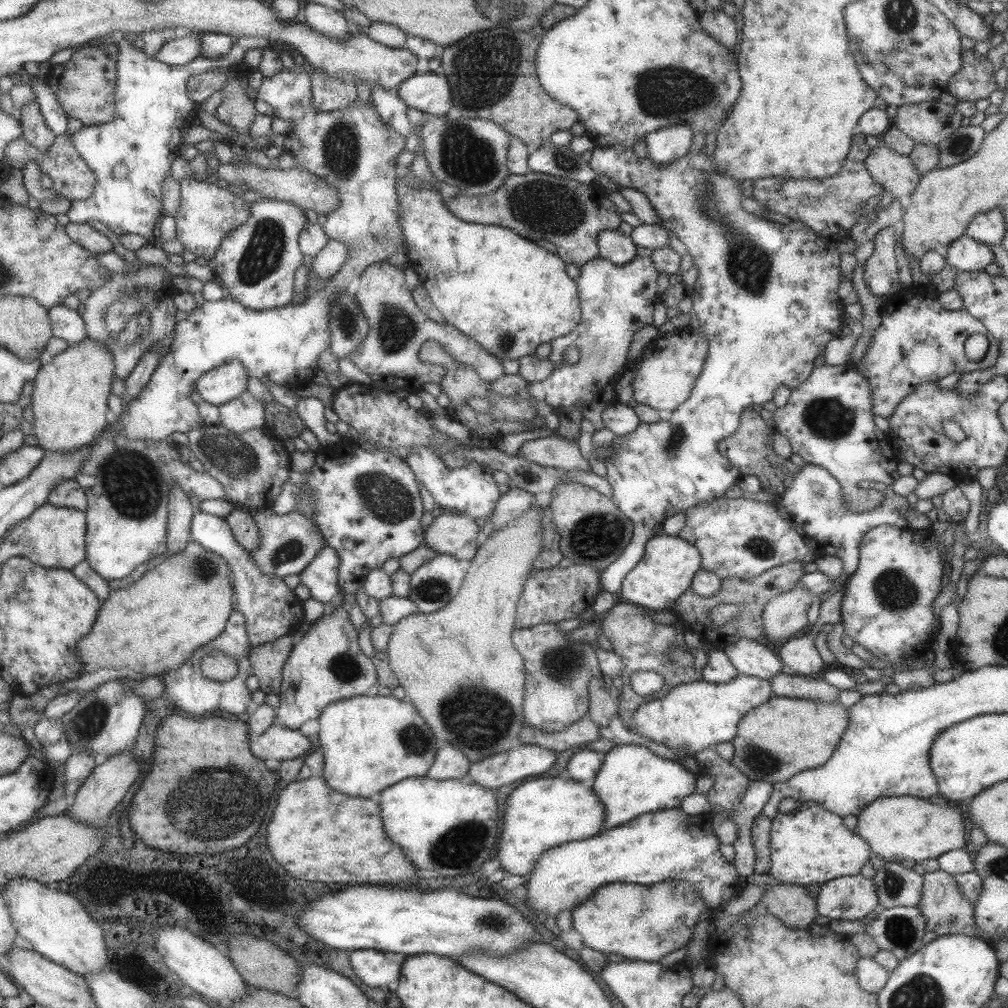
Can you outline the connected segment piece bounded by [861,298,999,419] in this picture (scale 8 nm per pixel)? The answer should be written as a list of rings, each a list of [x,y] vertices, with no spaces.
[[[901,298],[899,302],[884,299],[879,307],[881,322],[874,330],[861,366],[871,387],[871,412],[889,418],[895,406],[915,390],[919,384],[936,382],[953,372],[971,372],[995,363],[999,352],[998,341],[990,338],[987,354],[978,361],[967,360],[963,342],[971,334],[989,336],[986,328],[967,311],[945,310],[937,300]]]

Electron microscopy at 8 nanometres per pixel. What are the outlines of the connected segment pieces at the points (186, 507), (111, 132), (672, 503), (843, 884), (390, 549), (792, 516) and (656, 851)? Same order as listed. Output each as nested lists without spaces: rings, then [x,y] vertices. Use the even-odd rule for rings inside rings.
[[[173,486],[169,490],[166,516],[166,555],[181,552],[185,544],[191,542],[189,526],[195,511],[188,496],[179,488]]]
[[[236,37],[230,51],[216,59],[195,56],[187,64],[165,64],[158,58],[147,58],[127,38],[122,38],[116,60],[114,118],[100,126],[84,127],[71,135],[79,157],[95,176],[91,196],[69,203],[66,215],[73,223],[99,220],[113,233],[137,234],[145,241],[160,241],[162,208],[161,183],[170,165],[179,157],[180,131],[192,122],[197,104],[187,97],[186,84],[191,75],[209,68],[231,66],[244,58],[245,52],[267,45],[265,37]]]
[[[595,146],[591,151],[591,160],[589,160],[588,166],[596,174],[605,175],[608,179],[620,186],[634,188],[645,194],[647,199],[649,199],[649,203],[653,206],[653,210],[655,210],[655,213],[657,213],[659,217],[659,225],[663,229],[671,231],[671,233],[685,245],[687,253],[693,258],[693,265],[695,265],[695,269],[697,269],[695,284],[692,286],[691,290],[688,290],[686,293],[686,296],[689,297],[692,302],[691,308],[688,311],[688,329],[707,339],[707,356],[705,356],[699,377],[696,379],[696,383],[693,385],[689,396],[674,411],[671,411],[671,416],[668,420],[659,420],[654,423],[640,422],[633,432],[614,437],[615,451],[613,451],[611,459],[605,462],[605,478],[611,487],[611,502],[615,504],[631,523],[633,523],[631,540],[629,540],[627,546],[625,546],[621,554],[611,562],[611,564],[608,564],[599,572],[599,582],[602,590],[617,596],[621,589],[623,577],[631,571],[631,568],[633,568],[639,560],[641,560],[645,543],[653,536],[653,531],[657,529],[657,526],[661,525],[667,517],[677,513],[683,513],[687,508],[691,508],[691,506],[697,503],[703,503],[704,501],[724,496],[725,490],[738,482],[738,479],[741,477],[738,468],[732,465],[724,456],[719,454],[717,442],[723,440],[723,438],[727,438],[729,434],[733,434],[733,432],[737,430],[737,426],[739,426],[738,417],[741,412],[752,404],[769,402],[769,400],[773,398],[775,388],[780,384],[784,384],[791,390],[803,383],[814,368],[814,358],[818,354],[823,354],[823,349],[825,349],[827,342],[832,338],[840,336],[840,326],[843,320],[840,315],[841,311],[839,311],[839,306],[841,306],[842,302],[837,297],[836,290],[837,286],[839,286],[839,281],[843,279],[841,269],[839,269],[839,258],[842,254],[839,253],[836,244],[832,244],[832,242],[817,236],[817,234],[812,232],[805,223],[791,221],[791,223],[781,225],[777,222],[769,221],[760,215],[751,214],[751,212],[743,210],[743,206],[741,206],[741,199],[743,199],[743,195],[741,194],[741,181],[729,179],[726,175],[719,173],[716,170],[717,167],[712,164],[712,156],[707,157],[705,154],[701,154],[700,150],[697,154],[692,154],[689,151],[688,154],[685,154],[682,158],[670,164],[658,166],[652,161],[649,161],[647,157],[643,159],[636,158],[633,154],[632,147]]]
[[[860,874],[824,882],[815,902],[817,914],[833,920],[861,920],[872,910],[879,909],[873,879]]]
[[[339,440],[335,445],[320,445],[315,451],[315,460],[311,470],[297,472],[292,469],[283,482],[279,496],[271,504],[270,509],[275,514],[287,514],[295,511],[297,496],[301,490],[311,488],[315,492],[313,518],[327,546],[335,549],[339,557],[339,586],[347,590],[347,582],[364,581],[365,576],[381,565],[387,558],[399,558],[422,545],[423,528],[419,519],[423,516],[421,498],[417,479],[407,463],[392,450],[375,445],[373,452],[362,450],[359,441]]]
[[[806,463],[793,474],[791,484],[783,489],[778,504],[795,532],[803,536],[809,546],[817,549],[817,556],[825,552],[836,556],[842,561],[842,573],[850,576],[857,568],[859,540],[867,530],[879,525],[907,528],[903,514],[910,507],[905,497],[893,493],[891,486],[883,483],[876,483],[873,489],[883,493],[884,499],[879,506],[863,512],[851,512],[841,500],[841,484],[825,468]]]
[[[675,807],[662,811],[647,812],[636,816],[631,822],[620,824],[601,831],[583,840],[569,841],[549,848],[539,859],[535,860],[529,875],[525,876],[525,889],[529,900],[529,908],[539,917],[549,914],[559,915],[563,909],[573,907],[585,901],[601,884],[609,882],[635,882],[635,884],[655,884],[661,880],[685,880],[689,882],[699,898],[709,906],[710,910],[728,901],[735,895],[738,887],[739,873],[734,865],[721,856],[719,839],[711,829],[711,812],[697,815],[685,814],[681,808]]]

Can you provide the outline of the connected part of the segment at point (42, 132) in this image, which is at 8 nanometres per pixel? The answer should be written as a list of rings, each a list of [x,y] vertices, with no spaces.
[[[35,100],[24,103],[24,106],[16,112],[16,117],[22,129],[22,138],[30,146],[39,152],[50,149],[56,139],[51,130],[45,126]]]

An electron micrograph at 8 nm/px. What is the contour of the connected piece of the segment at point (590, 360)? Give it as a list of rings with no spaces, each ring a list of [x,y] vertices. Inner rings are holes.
[[[637,254],[623,266],[615,266],[597,257],[579,265],[578,269],[579,323],[570,333],[550,342],[548,359],[555,364],[553,370],[542,382],[527,383],[525,392],[528,397],[543,400],[558,412],[581,404],[579,412],[583,420],[589,420],[594,430],[599,430],[604,427],[601,412],[618,403],[614,386],[630,366],[627,364],[627,350],[631,338],[640,328],[652,324],[653,306],[659,297],[656,289],[659,273],[650,257]],[[569,346],[575,346],[579,351],[579,359],[574,364],[563,361],[563,350]]]

